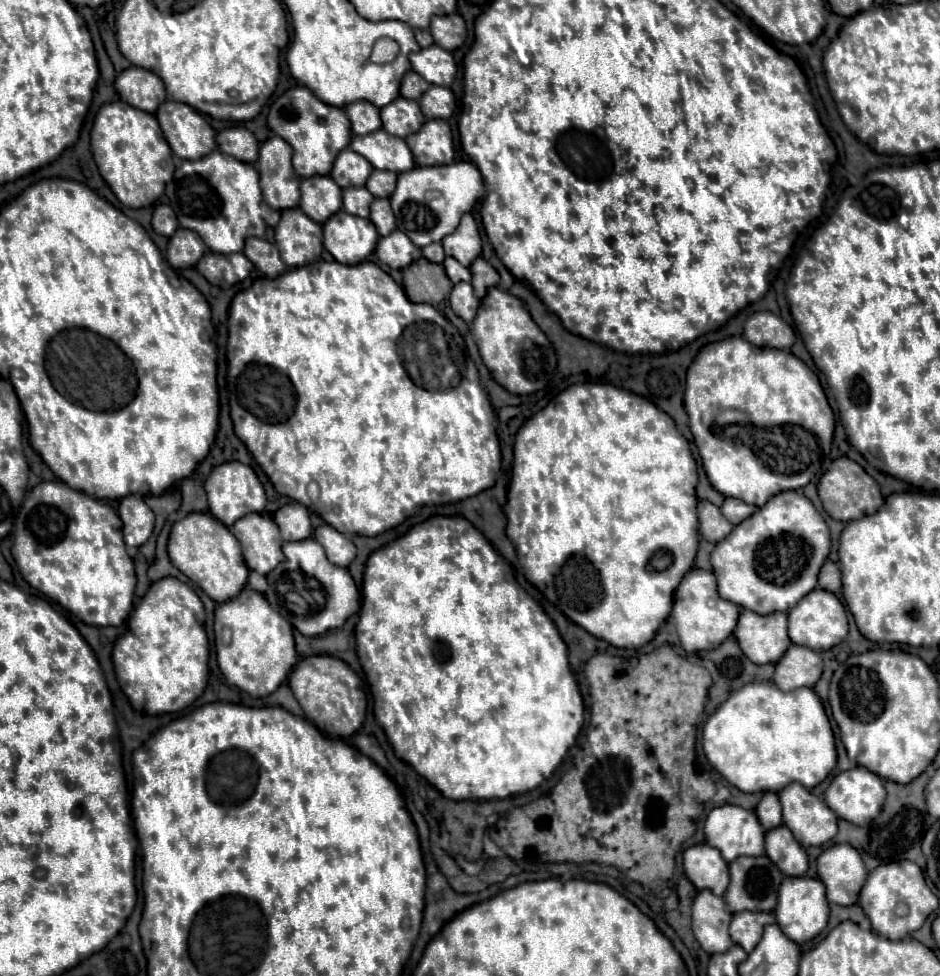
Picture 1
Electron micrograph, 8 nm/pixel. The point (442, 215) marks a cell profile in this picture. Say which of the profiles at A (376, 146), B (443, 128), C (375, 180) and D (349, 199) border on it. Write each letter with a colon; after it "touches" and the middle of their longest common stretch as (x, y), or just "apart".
A: touches (407, 169)
B: touches (434, 165)
C: touches (395, 185)
D: apart

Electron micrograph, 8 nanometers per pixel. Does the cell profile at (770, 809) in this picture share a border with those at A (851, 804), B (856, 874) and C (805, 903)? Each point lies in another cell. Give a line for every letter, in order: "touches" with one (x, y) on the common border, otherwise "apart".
A: apart
B: apart
C: apart

